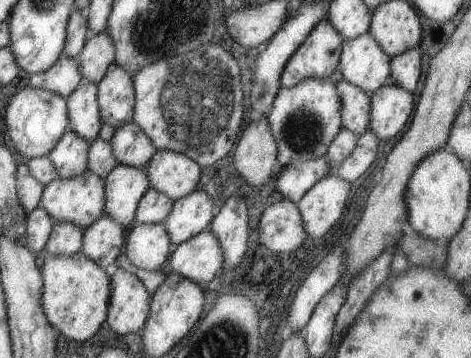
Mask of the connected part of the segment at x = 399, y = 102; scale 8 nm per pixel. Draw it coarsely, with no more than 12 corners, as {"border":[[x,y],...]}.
{"border":[[390,82],[371,93],[370,130],[380,140],[405,127],[415,99]]}

